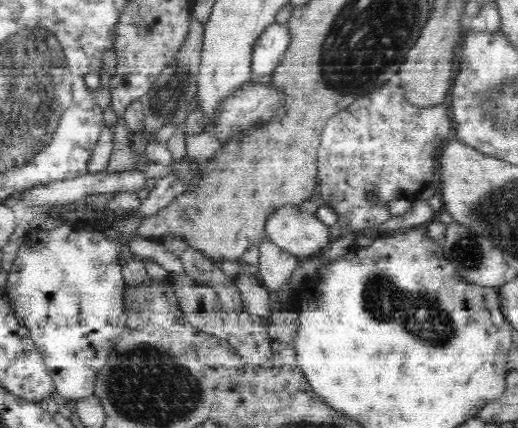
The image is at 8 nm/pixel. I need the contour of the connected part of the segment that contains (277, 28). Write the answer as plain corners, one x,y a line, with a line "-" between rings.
273,20
271,24
267,24
253,48
251,70
253,77
273,73
274,68
280,63
281,56
290,45
291,39
288,23
279,24

